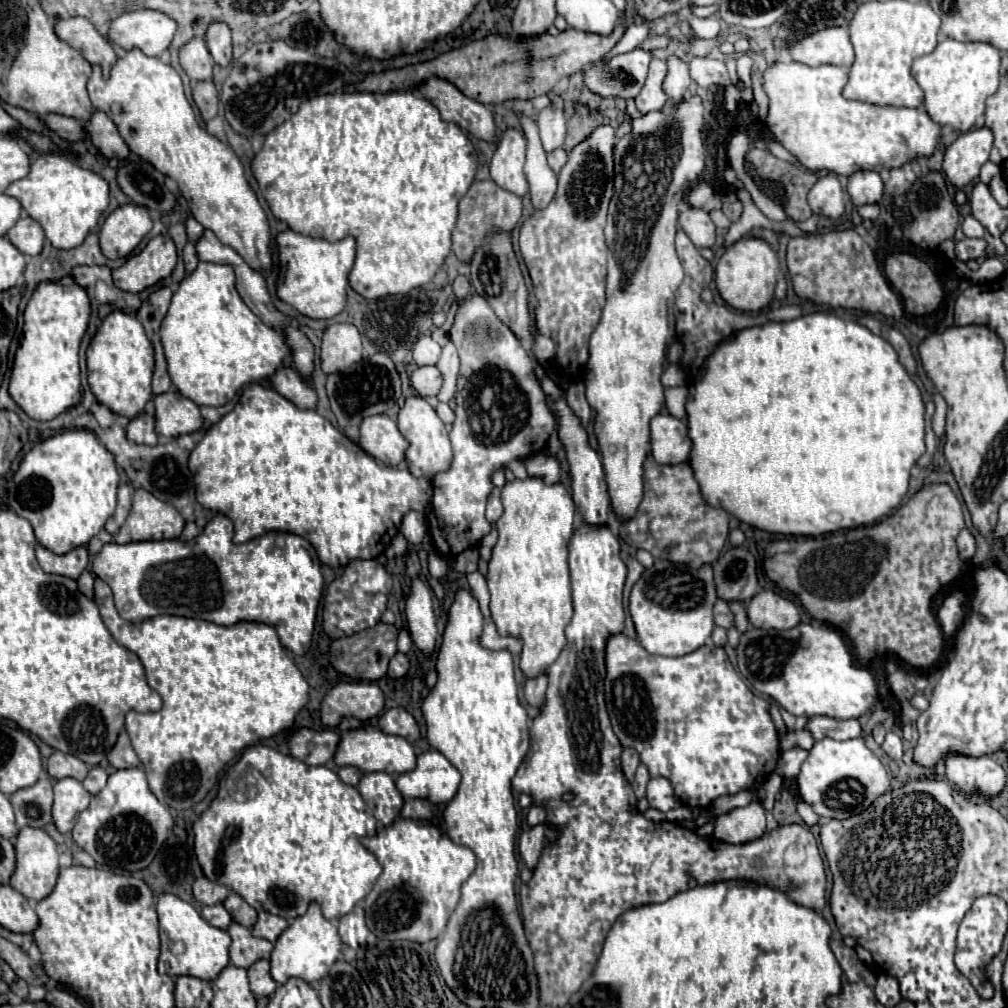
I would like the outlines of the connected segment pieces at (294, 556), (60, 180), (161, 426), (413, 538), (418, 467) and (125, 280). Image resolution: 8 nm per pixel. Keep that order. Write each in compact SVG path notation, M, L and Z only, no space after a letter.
M218 514L216 518L212 518L206 524L206 528L202 530L202 534L198 538L190 540L190 542L180 542L180 540L158 540L158 542L154 542L152 540L152 542L130 542L130 544L124 544L124 546L116 544L116 542L104 544L102 550L94 556L92 572L98 578L102 578L112 588L116 610L128 622L140 622L140 620L146 620L146 618L152 618L152 616L158 616L158 614L176 614L176 616L186 616L186 618L202 618L202 620L208 620L208 622L216 622L220 626L232 626L232 624L236 624L240 620L264 622L264 624L274 626L274 628L280 626L280 642L282 642L284 648L288 648L294 654L304 654L310 648L314 620L316 620L316 608L318 608L318 602L320 602L320 596L322 596L322 586L324 586L320 564L316 562L308 540L304 540L302 536L292 534L292 532L266 532L264 536L258 536L258 538L254 538L250 542L234 544L232 542L232 520L226 518L226 516L222 516L222 514Z
M40 154L32 162L30 174L8 186L8 194L18 198L26 214L42 224L54 248L80 246L108 208L108 182L96 172L80 168L70 158L58 154Z
M174 388L168 394L154 396L156 410L156 432L168 438L176 438L182 434L192 434L202 428L200 408L178 394Z
M410 512L404 516L400 532L406 536L406 540L410 544L422 544L424 536L428 534L428 526L426 526L426 516L424 514L416 514Z
M408 396L406 398L402 410L398 412L398 430L410 442L406 460L408 460L408 468L412 470L414 476L434 478L434 474L448 470L448 466L452 462L452 446L448 440L448 432L444 428L444 422L434 412L434 408L422 396Z
M154 236L140 254L130 256L120 268L112 270L114 284L126 292L142 292L170 276L178 254L170 236Z

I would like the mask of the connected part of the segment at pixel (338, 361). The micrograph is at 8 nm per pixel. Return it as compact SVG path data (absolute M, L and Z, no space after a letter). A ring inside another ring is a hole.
M332 324L322 336L322 370L324 374L344 370L362 358L362 340L354 324Z

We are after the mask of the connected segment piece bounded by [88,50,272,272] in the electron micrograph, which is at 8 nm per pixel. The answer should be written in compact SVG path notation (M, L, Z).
M130 50L112 66L108 80L102 78L100 66L94 66L88 94L92 106L112 118L128 148L178 184L194 218L206 224L204 228L234 248L250 268L258 272L272 270L270 224L256 192L244 178L242 162L228 142L218 140L198 124L184 96L180 74L170 64L148 58L140 50Z

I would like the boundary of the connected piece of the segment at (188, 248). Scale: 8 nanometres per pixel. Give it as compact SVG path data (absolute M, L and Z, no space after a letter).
M188 242L184 246L184 252L182 252L182 258L184 258L184 266L186 266L186 272L192 272L196 266L198 266L198 256L196 256L196 248L192 242Z

